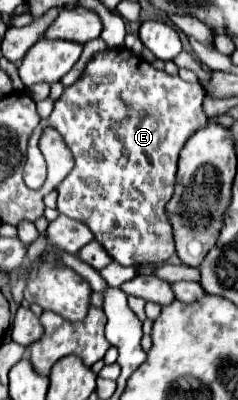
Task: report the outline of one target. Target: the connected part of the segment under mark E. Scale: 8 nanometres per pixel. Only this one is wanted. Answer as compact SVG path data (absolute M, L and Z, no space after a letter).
M116 47L94 53L80 79L66 87L62 97L54 103L52 115L42 119L32 131L23 169L24 182L32 189L39 189L44 184L47 170L44 157L38 149L38 139L44 127L58 129L74 155L74 169L56 187L58 211L86 223L92 229L96 241L120 265L166 263L174 253L174 237L164 207L174 193L180 149L198 129L208 123L202 103L204 93L200 83L186 83L178 75L158 71L128 49Z

